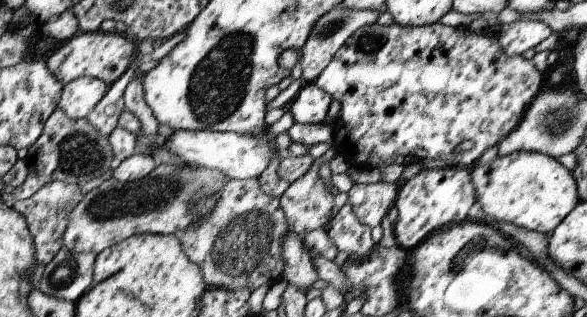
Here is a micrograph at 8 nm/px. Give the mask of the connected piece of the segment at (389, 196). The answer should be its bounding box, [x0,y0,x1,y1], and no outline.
[347,183,400,228]

